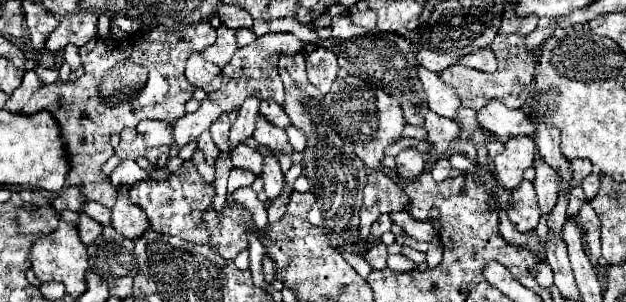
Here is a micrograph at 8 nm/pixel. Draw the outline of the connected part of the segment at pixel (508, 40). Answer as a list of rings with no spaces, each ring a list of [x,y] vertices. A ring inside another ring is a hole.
[[[498,33],[494,39],[494,45],[492,45],[492,51],[494,51],[498,63],[494,73],[484,73],[484,71],[464,67],[464,65],[452,65],[440,73],[440,79],[446,85],[454,87],[462,105],[466,105],[470,109],[484,107],[484,103],[488,99],[498,99],[510,109],[522,109],[526,97],[530,95],[530,89],[534,83],[534,73],[536,73],[534,53],[526,49],[524,41],[526,41],[526,37],[518,35],[518,33],[508,33],[508,35]]]

